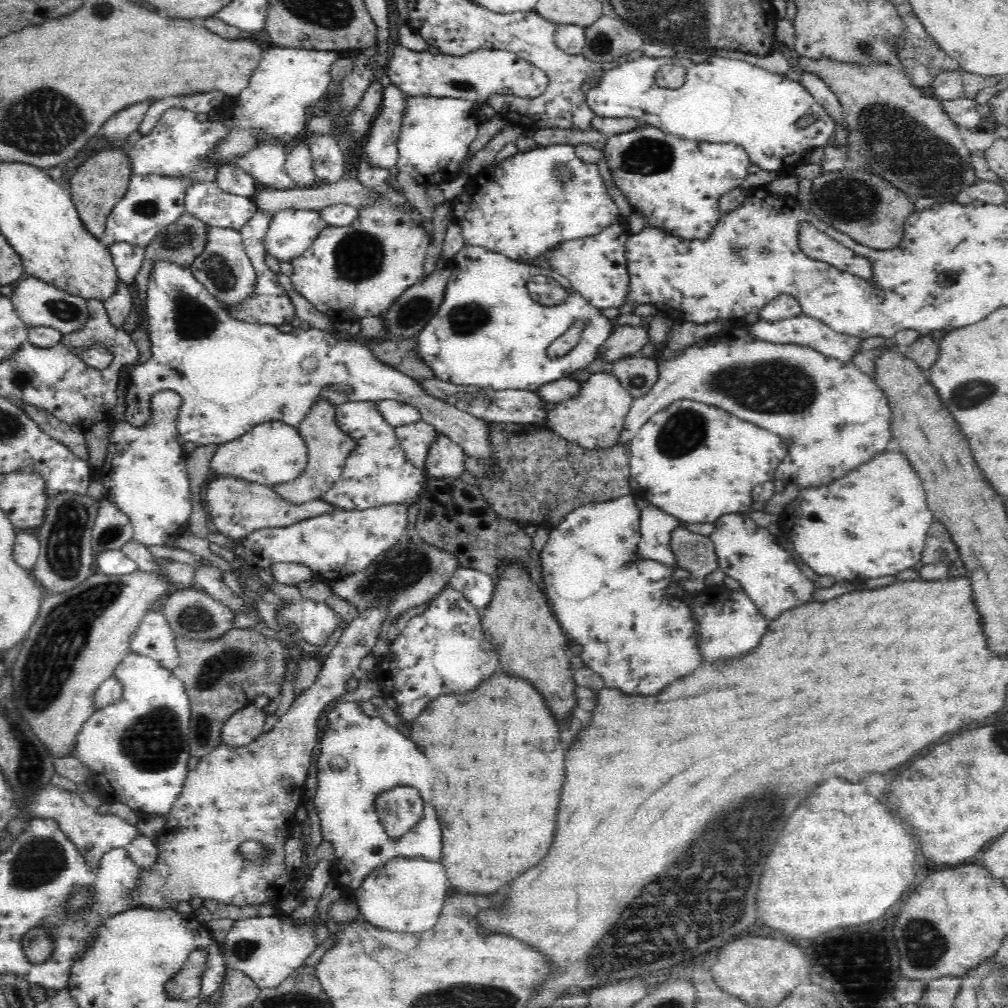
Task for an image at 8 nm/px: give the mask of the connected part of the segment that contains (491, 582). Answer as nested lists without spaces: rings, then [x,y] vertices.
[[[459,566],[450,576],[448,586],[461,592],[476,608],[487,608],[494,594],[495,579],[482,570]]]

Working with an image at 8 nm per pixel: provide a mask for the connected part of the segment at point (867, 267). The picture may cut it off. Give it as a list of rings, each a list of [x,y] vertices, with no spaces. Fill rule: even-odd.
[[[807,220],[798,224],[799,246],[812,259],[826,262],[875,285],[874,267],[868,259],[839,244]]]

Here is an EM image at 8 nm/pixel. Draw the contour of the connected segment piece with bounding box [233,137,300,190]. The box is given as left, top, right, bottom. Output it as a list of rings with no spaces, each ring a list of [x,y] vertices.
[[[272,137],[264,139],[255,149],[233,161],[242,170],[255,178],[256,182],[278,190],[290,190],[300,187],[285,169],[286,154],[290,146],[278,145]]]

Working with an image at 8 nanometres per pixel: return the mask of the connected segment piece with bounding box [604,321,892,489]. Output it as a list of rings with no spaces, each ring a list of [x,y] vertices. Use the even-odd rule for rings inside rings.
[[[742,321],[741,325],[735,325],[732,328],[724,329],[714,335],[709,335],[702,340],[698,340],[698,342],[695,342],[692,346],[680,351],[679,355],[673,359],[664,362],[660,361],[660,366],[658,366],[658,369],[660,369],[658,382],[654,384],[650,389],[650,392],[647,392],[644,396],[632,401],[630,410],[628,411],[622,426],[622,430],[620,431],[620,434],[616,436],[616,442],[614,442],[610,448],[604,449],[613,449],[614,447],[621,447],[624,445],[629,446],[630,441],[638,434],[638,431],[644,426],[650,416],[654,416],[656,412],[660,412],[662,408],[666,408],[666,406],[672,404],[674,400],[688,399],[723,408],[726,412],[729,412],[742,420],[747,420],[748,423],[766,428],[766,430],[782,437],[785,446],[788,446],[788,454],[784,457],[782,464],[779,464],[775,475],[778,479],[785,482],[792,482],[798,485],[801,489],[808,487],[820,488],[832,484],[835,480],[843,479],[851,470],[871,461],[874,456],[878,456],[878,452],[886,452],[888,442],[890,442],[890,438],[892,438],[892,434],[890,434],[891,408],[885,392],[879,388],[871,376],[864,374],[860,368],[852,363],[852,361],[842,362],[837,358],[820,354],[810,346],[802,346],[801,344],[778,344],[756,340],[748,335],[748,328],[750,328],[750,325],[747,322]]]

